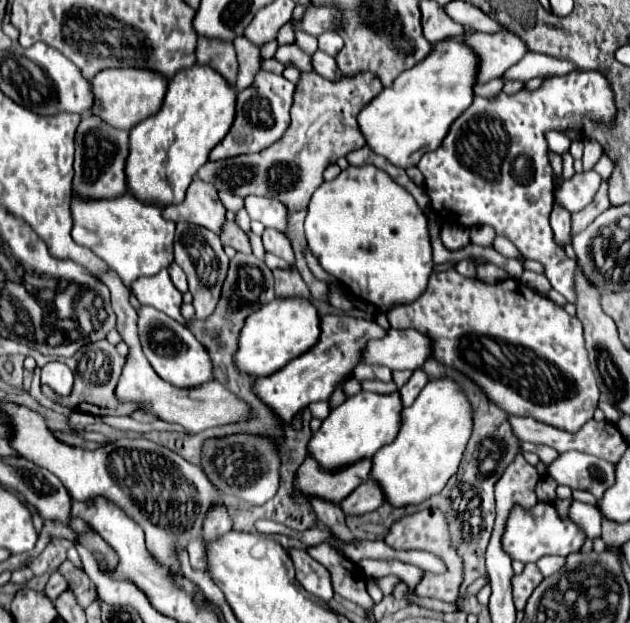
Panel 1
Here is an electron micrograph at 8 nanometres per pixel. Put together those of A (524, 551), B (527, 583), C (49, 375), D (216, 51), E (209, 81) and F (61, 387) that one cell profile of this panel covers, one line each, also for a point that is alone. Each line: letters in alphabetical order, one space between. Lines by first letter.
A
B
C F
D
E

